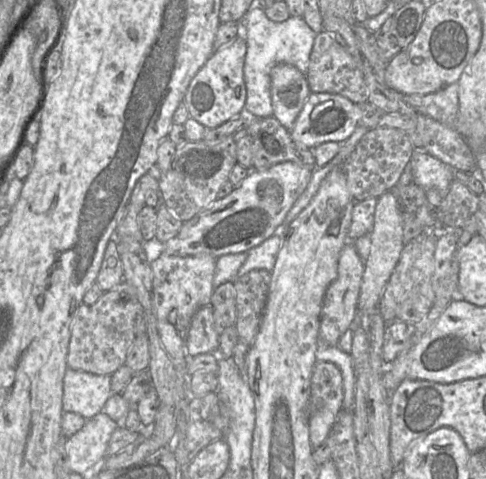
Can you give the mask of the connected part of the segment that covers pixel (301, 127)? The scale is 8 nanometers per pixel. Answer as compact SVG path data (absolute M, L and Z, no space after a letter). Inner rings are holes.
M311 92L297 116L290 134L296 144L308 149L313 149L328 141L343 143L354 132L360 119L359 104L338 94Z

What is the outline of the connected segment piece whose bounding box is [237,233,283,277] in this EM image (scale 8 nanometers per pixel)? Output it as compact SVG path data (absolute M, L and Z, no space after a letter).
M275 233L258 246L247 251L246 259L239 268L237 277L244 276L252 270L263 269L272 272L282 242L283 236Z

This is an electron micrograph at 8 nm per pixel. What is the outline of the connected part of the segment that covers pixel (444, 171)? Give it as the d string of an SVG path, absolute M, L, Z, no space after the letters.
M414 148L410 166L413 183L425 191L436 190L442 198L446 197L450 184L454 179L454 169L425 150Z

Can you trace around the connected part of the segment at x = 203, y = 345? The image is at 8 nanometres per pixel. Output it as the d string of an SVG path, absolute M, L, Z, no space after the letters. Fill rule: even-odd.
M213 307L199 308L193 315L185 344L187 357L214 353L219 348L219 335L215 330Z

